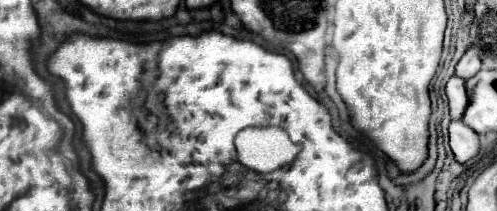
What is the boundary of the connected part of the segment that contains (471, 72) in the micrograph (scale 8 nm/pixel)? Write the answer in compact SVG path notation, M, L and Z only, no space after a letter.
M468 50L456 66L456 76L462 80L468 80L470 76L476 76L478 70L480 70L480 58L472 50Z

